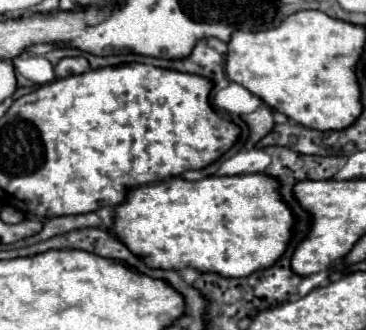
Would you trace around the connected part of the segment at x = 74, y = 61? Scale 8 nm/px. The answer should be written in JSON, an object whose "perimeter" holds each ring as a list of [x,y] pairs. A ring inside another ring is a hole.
{"perimeter":[[[64,57],[60,59],[60,63],[54,67],[56,71],[56,77],[70,77],[70,75],[78,75],[78,73],[84,73],[88,71],[90,65],[84,57]]]}

